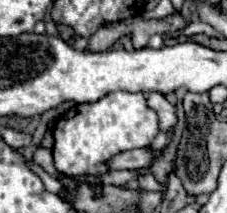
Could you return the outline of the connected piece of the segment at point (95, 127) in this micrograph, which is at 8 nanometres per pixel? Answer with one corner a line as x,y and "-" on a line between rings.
117,91
95,103
75,105
57,121
53,131
55,167
69,177
81,173
103,175
107,173
105,161
109,161
113,155
121,151
147,147
157,133
157,113
151,107
147,107
145,95

